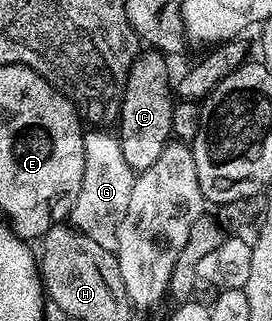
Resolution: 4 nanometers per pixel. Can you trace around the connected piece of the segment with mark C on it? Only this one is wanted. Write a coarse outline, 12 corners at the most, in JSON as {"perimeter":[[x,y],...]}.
{"perimeter":[[163,53],[130,67],[118,118],[122,155],[150,167],[172,137]]}

